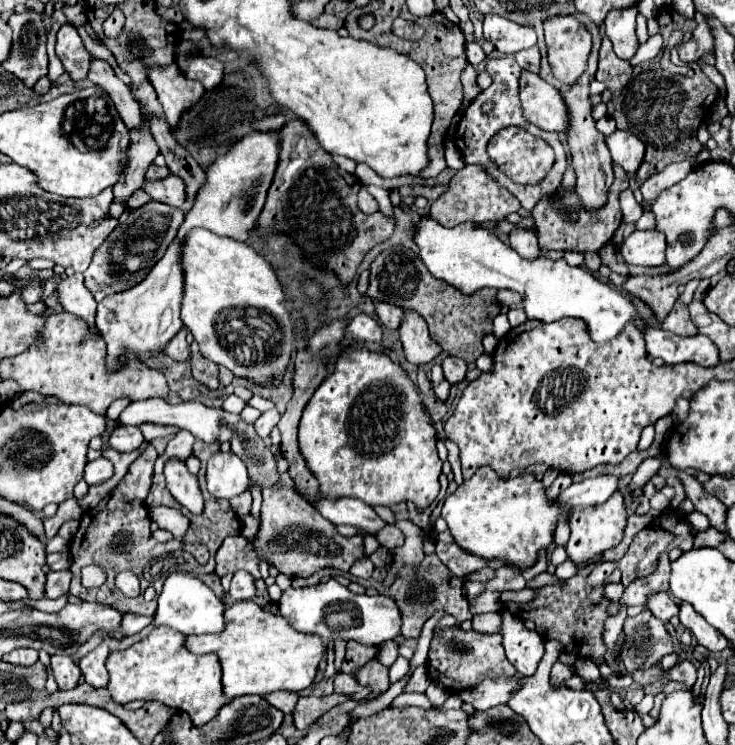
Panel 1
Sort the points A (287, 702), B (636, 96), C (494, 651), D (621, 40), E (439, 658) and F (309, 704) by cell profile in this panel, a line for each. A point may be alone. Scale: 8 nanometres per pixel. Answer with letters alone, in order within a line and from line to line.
A
B
C E
D
F

